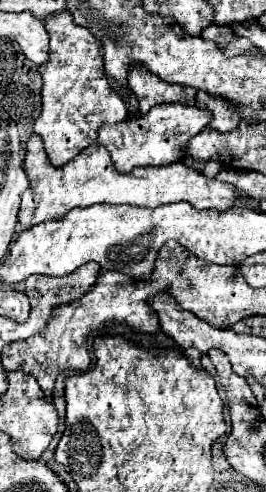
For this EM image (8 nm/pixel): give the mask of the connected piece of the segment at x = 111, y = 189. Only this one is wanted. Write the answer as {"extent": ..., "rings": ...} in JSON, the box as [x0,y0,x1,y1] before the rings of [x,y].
{"extent":[18,135,240,229],"rings":[[[30,135],[28,139],[28,153],[24,159],[24,171],[28,175],[30,187],[22,195],[18,223],[26,229],[48,219],[60,219],[72,207],[90,207],[96,203],[108,205],[134,205],[134,207],[160,207],[166,203],[186,201],[196,209],[230,209],[240,201],[240,193],[234,185],[222,183],[218,179],[208,179],[206,175],[198,173],[196,169],[184,163],[172,163],[166,167],[146,167],[134,169],[130,173],[118,173],[112,165],[110,153],[100,145],[88,145],[78,157],[70,159],[62,167],[50,165],[46,159],[42,139],[38,135]]]}

